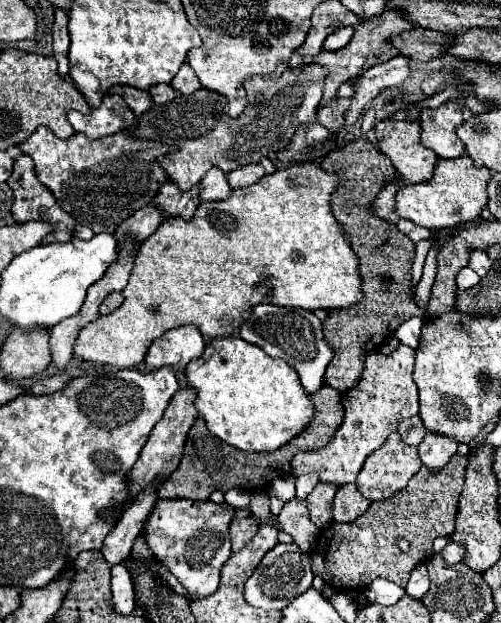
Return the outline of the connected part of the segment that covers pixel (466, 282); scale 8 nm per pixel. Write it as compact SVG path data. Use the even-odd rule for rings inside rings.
M462 268L462 274L458 274L458 288L460 290L468 290L468 288L472 288L472 286L476 286L478 282L480 282L480 276L472 270L472 268Z

